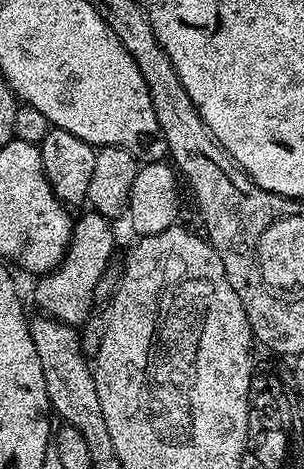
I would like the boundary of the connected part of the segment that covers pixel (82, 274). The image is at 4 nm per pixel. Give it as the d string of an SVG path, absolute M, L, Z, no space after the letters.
M86 211L73 223L73 234L69 240L69 249L52 273L40 278L37 289L49 293L49 305L52 316L59 321L80 327L92 311L93 292L101 277L106 276L109 260L113 257L113 229L110 218L101 213Z

